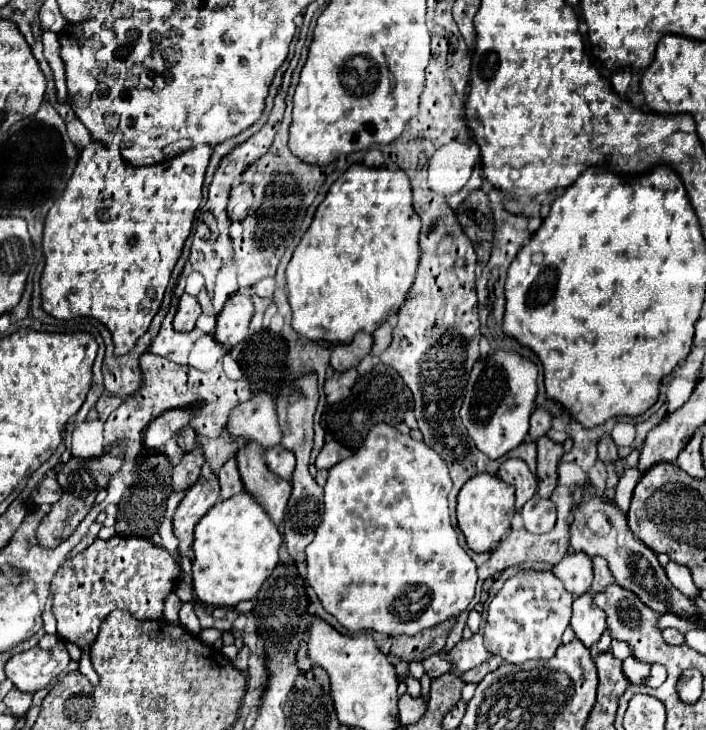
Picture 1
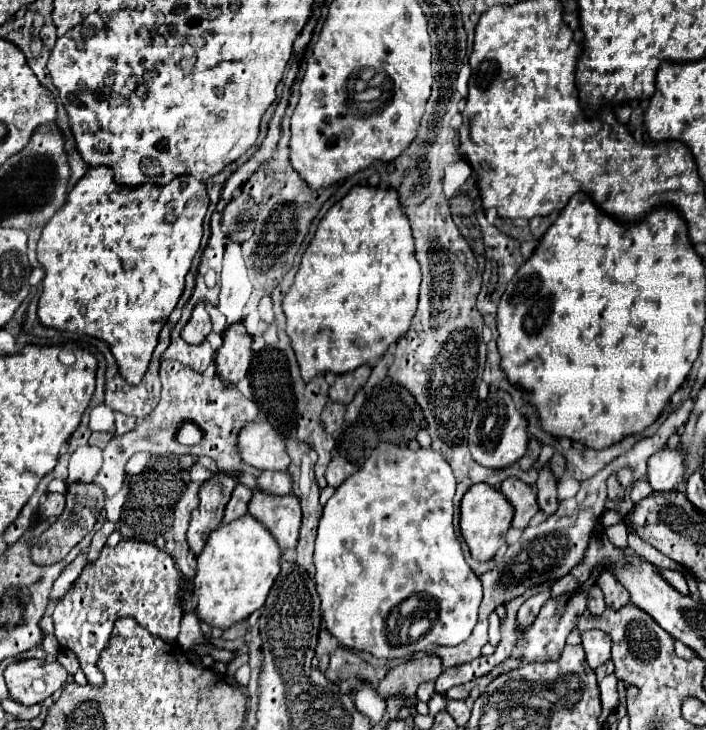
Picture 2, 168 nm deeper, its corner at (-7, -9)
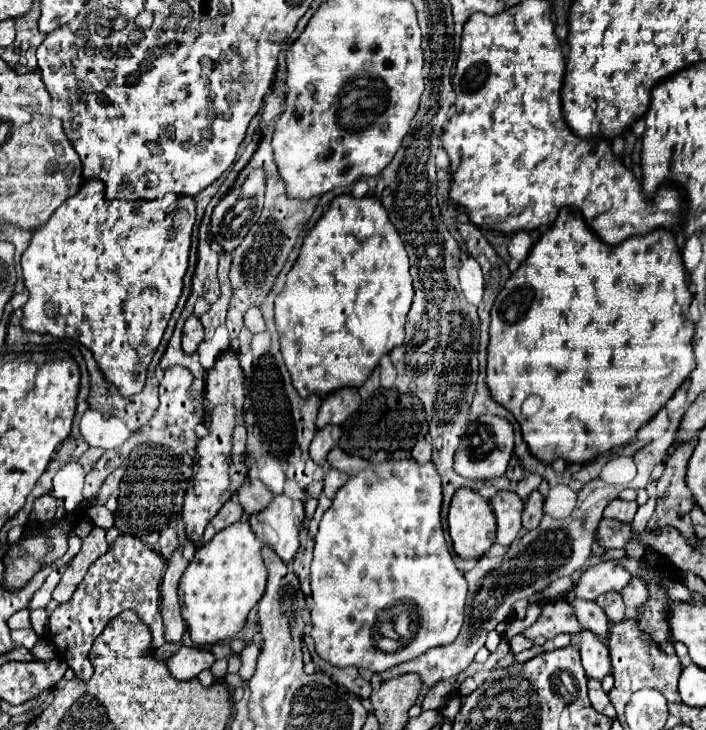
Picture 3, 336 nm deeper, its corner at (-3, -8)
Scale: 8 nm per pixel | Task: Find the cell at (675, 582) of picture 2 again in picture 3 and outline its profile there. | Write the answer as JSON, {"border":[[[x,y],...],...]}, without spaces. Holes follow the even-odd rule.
{"border":[[[632,578],[620,594],[628,608],[640,608],[646,602],[646,584],[642,584],[642,580],[638,578]]]}

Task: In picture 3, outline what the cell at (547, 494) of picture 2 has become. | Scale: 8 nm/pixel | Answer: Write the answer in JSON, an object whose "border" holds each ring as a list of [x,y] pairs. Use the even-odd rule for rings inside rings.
{"border":[[[534,490],[530,494],[530,498],[526,500],[526,508],[524,508],[524,514],[522,514],[522,524],[524,524],[524,530],[532,530],[540,524],[544,516],[544,496]]]}

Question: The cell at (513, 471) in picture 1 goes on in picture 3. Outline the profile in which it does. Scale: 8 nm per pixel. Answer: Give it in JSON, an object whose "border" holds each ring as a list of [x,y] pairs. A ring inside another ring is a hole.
{"border":[[[500,490],[490,500],[490,504],[494,508],[496,522],[498,522],[496,542],[508,548],[522,532],[522,508],[524,508],[524,502],[516,492]]]}

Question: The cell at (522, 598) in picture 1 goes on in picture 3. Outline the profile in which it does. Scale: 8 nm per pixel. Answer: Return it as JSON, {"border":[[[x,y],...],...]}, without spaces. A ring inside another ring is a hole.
{"border":[[[600,562],[582,572],[580,580],[576,582],[576,596],[584,600],[596,600],[606,590],[620,592],[630,582],[630,578],[632,576],[620,564]]]}

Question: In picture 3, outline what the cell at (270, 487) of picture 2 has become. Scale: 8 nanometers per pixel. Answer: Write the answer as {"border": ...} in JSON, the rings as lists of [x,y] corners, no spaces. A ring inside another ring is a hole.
{"border":[[[246,478],[246,482],[238,490],[238,500],[244,508],[244,518],[248,518],[254,512],[264,510],[272,498],[274,494],[258,478]]]}

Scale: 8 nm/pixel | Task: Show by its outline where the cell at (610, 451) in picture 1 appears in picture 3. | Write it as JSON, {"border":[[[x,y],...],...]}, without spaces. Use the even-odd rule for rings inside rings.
{"border":[[[614,498],[606,510],[604,510],[604,516],[606,518],[618,518],[622,522],[630,522],[636,514],[636,508],[638,504],[636,502],[626,502],[626,500],[620,500],[620,498]]]}

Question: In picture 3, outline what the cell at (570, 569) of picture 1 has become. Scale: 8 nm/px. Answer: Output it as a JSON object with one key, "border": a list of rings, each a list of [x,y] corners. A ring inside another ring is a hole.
{"border":[[[576,598],[574,602],[574,608],[576,608],[576,616],[582,624],[582,628],[598,634],[600,638],[606,640],[606,632],[608,632],[608,618],[606,614],[602,612],[602,608],[598,608],[596,602],[588,602],[588,600],[580,600]]]}

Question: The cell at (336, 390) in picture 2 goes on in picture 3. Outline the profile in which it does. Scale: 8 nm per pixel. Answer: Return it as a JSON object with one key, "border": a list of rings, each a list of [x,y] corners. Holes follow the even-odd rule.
{"border":[[[342,388],[338,392],[330,392],[322,398],[316,426],[322,428],[326,424],[342,424],[350,414],[356,412],[358,406],[360,396],[356,388]]]}

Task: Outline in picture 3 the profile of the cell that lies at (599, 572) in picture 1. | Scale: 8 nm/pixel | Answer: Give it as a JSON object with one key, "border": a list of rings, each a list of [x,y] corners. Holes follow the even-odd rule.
{"border":[[[606,592],[602,596],[598,596],[598,606],[606,612],[608,620],[618,622],[624,618],[624,600],[620,596],[620,592]]]}

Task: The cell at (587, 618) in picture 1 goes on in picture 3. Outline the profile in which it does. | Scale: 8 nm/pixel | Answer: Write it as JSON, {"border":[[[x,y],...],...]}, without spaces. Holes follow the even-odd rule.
{"border":[[[582,630],[580,634],[580,656],[588,678],[602,680],[610,672],[610,654],[604,640],[598,640],[594,632]]]}

